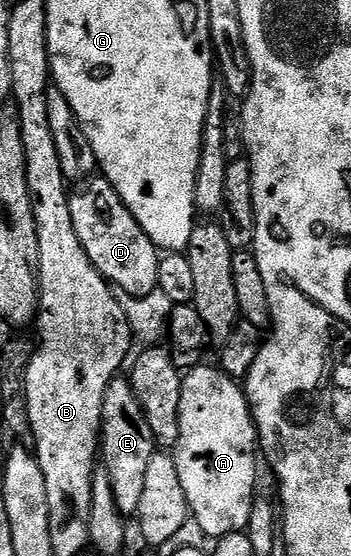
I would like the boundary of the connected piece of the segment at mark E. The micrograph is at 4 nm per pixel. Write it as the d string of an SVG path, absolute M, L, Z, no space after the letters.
M117 375L105 387L103 400L103 427L101 430L101 467L109 475L113 485L113 499L117 501L119 512L135 515L141 495L144 494L145 471L149 461L157 451L153 433L145 419L145 411L133 391L126 376Z

